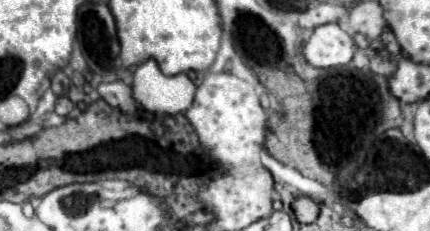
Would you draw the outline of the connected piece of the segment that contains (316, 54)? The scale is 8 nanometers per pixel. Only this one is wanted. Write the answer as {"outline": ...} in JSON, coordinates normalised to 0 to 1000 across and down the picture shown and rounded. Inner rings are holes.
{"outline":[[[786,100],[740,117],[707,186],[712,264],[744,299],[805,281],[819,264],[823,229],[828,229],[823,169]]]}

